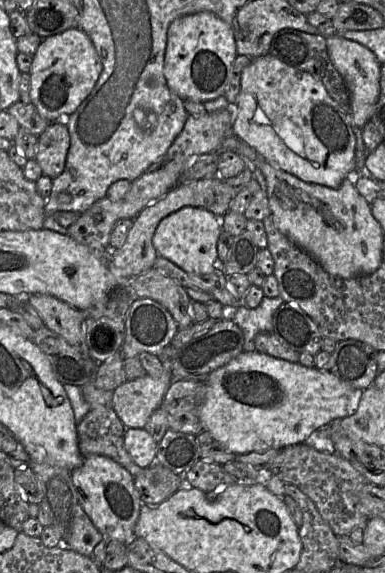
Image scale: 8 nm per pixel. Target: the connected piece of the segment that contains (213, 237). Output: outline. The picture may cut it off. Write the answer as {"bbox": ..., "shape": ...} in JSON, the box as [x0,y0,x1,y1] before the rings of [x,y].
{"bbox":[152,206,221,275],"shape":[[[186,206],[159,222],[152,243],[160,256],[184,271],[195,275],[209,274],[219,265],[217,243],[220,234],[221,227],[215,214],[204,208]]]}

